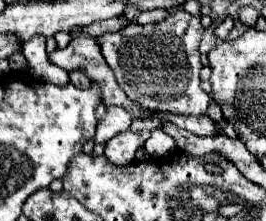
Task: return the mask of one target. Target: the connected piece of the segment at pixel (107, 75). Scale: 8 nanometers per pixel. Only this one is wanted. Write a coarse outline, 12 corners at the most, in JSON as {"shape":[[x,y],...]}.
{"shape":[[81,33],[49,55],[57,67],[79,69],[103,87],[105,105],[133,115],[143,107],[123,93],[93,35]]}

